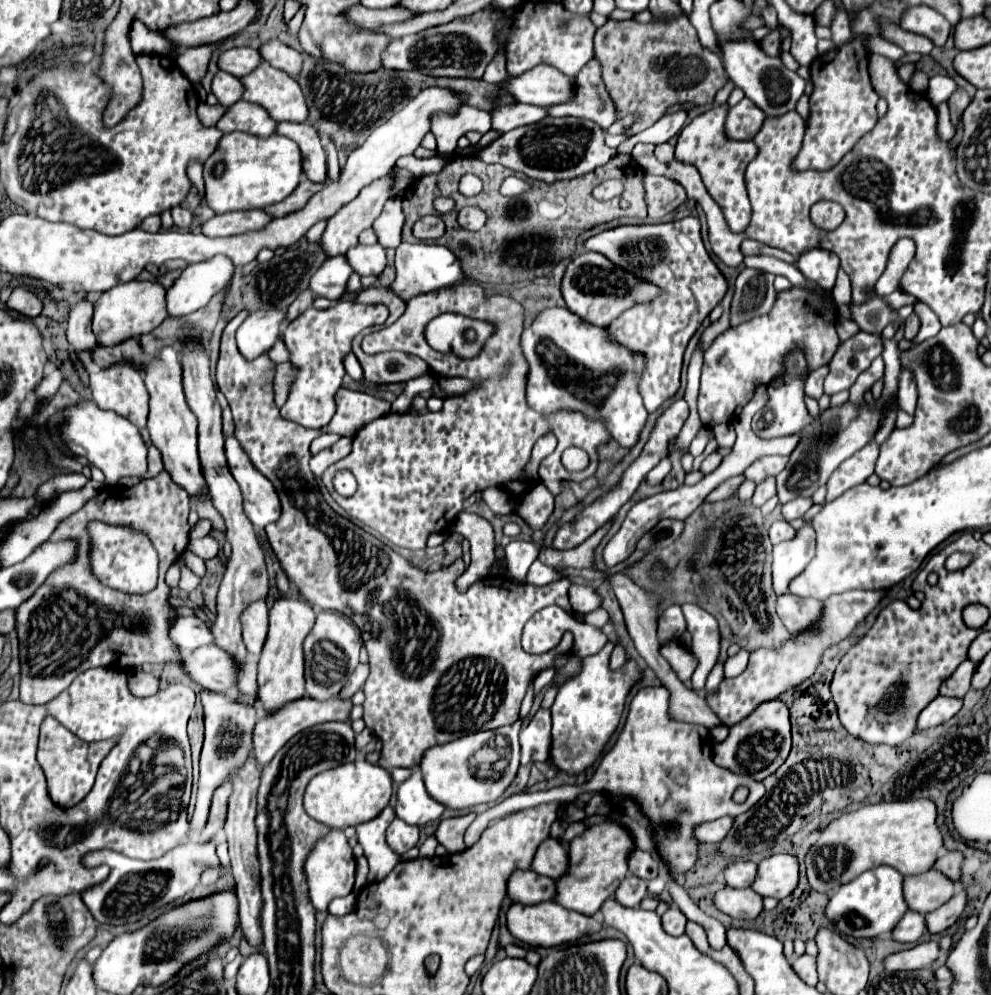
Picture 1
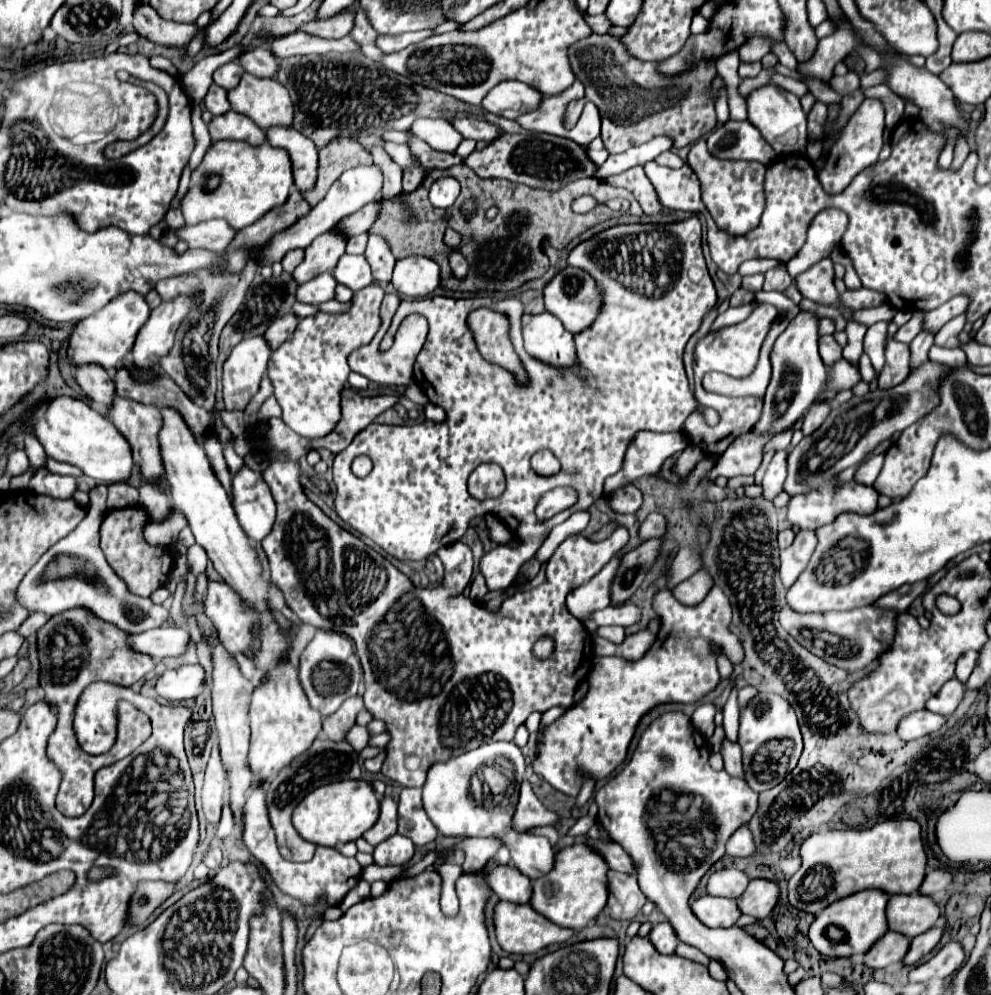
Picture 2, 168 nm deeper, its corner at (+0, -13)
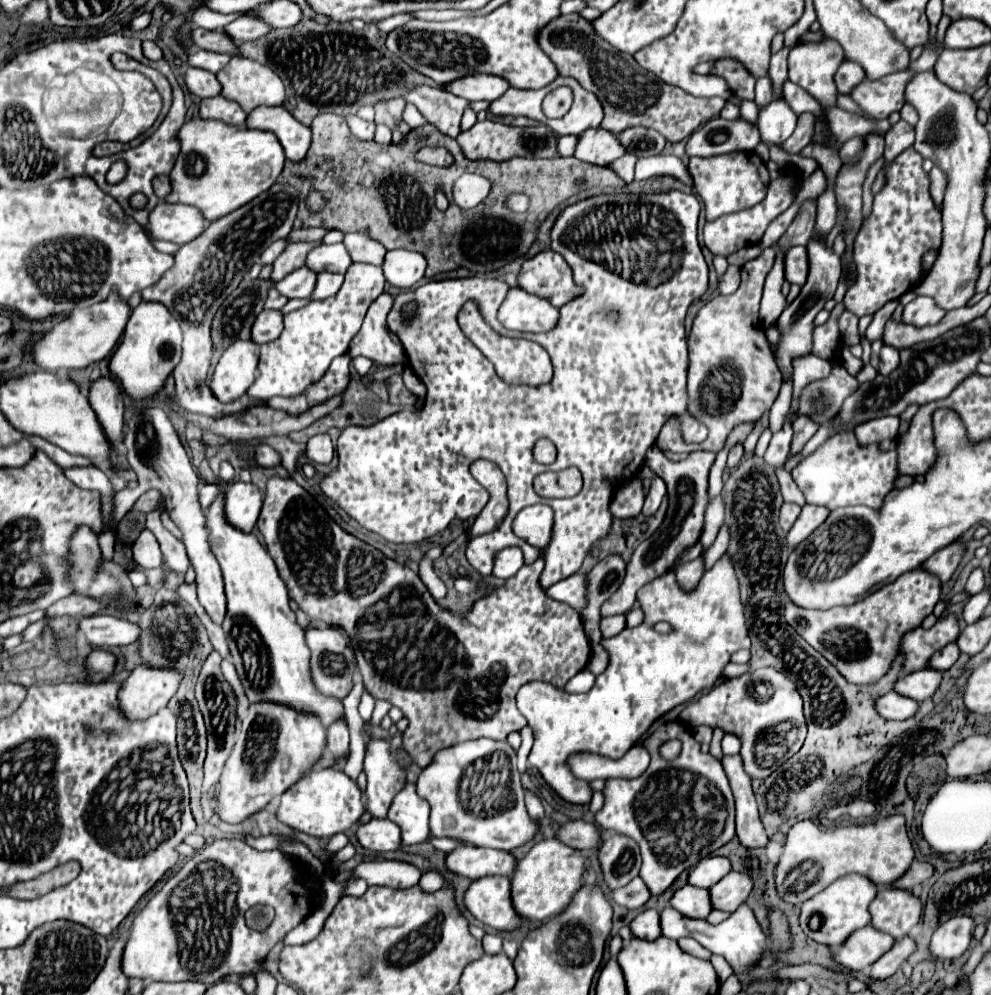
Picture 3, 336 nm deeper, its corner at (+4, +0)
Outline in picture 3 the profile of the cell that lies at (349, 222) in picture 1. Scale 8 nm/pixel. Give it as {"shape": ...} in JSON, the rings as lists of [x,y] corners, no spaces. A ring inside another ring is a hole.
{"shape":[[[306,242],[288,244],[286,250],[274,260],[270,280],[272,280],[272,282],[280,282],[286,274],[294,272],[296,268],[302,268],[302,266],[304,266],[304,260],[306,260],[306,254],[308,254],[314,246],[318,246],[318,244],[306,244]]]}

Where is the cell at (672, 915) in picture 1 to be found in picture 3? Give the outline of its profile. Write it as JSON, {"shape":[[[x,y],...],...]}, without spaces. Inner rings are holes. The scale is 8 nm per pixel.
{"shape":[[[644,910],[640,912],[632,922],[630,930],[636,938],[644,940],[656,940],[660,936],[660,914],[656,910]]]}

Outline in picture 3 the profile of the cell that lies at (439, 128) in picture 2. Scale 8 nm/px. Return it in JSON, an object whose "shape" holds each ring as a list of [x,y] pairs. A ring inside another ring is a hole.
{"shape":[[[406,104],[404,112],[402,112],[402,118],[404,118],[404,122],[406,122],[410,128],[416,128],[416,126],[424,126],[424,124],[426,124],[424,116],[418,114],[416,106],[412,106],[412,104]]]}

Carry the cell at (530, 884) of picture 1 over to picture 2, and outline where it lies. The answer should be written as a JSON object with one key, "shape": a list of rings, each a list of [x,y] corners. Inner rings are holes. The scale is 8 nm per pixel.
{"shape":[[[500,865],[492,871],[486,871],[486,881],[502,901],[512,901],[518,905],[530,901],[532,885],[528,877],[524,877],[514,865]]]}

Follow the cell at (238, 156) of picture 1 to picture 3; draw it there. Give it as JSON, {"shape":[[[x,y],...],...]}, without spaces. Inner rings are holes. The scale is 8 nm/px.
{"shape":[[[196,118],[196,120],[186,122],[178,130],[176,138],[180,140],[180,154],[176,156],[174,168],[170,172],[172,190],[164,200],[196,206],[208,222],[218,220],[218,218],[238,210],[240,206],[248,204],[250,200],[254,200],[256,196],[266,192],[276,182],[276,178],[280,176],[282,166],[284,166],[284,150],[280,148],[280,142],[276,140],[276,136],[272,132],[246,130],[246,128],[216,122],[216,120]]]}

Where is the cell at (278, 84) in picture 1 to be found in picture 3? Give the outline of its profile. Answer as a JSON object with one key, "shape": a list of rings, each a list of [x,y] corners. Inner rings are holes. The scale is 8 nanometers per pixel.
{"shape":[[[234,56],[216,78],[222,84],[220,94],[238,102],[244,112],[252,112],[256,106],[280,106],[284,102],[284,84],[280,76],[250,58]]]}

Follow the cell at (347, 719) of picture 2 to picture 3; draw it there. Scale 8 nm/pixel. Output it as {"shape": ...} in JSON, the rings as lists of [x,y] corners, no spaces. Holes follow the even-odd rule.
{"shape":[[[334,722],[328,728],[326,736],[328,736],[328,750],[332,752],[336,760],[342,760],[350,754],[350,738],[348,738],[348,728],[344,726],[344,722],[338,722],[338,726]]]}

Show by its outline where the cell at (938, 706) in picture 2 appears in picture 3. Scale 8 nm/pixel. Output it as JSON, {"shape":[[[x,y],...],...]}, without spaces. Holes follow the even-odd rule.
{"shape":[[[916,670],[916,672],[910,672],[910,674],[904,674],[902,678],[898,678],[894,682],[894,692],[906,696],[906,698],[912,698],[916,702],[922,702],[926,698],[930,698],[938,684],[942,680],[942,674],[938,670]]]}

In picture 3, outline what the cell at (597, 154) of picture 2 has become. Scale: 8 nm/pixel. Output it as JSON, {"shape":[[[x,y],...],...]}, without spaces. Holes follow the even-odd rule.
{"shape":[[[562,136],[556,144],[556,154],[558,156],[572,156],[574,144],[576,144],[576,136]]]}

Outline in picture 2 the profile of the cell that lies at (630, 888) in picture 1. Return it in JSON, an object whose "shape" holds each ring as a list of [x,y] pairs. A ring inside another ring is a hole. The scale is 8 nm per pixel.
{"shape":[[[618,871],[608,873],[608,909],[610,917],[632,921],[646,903],[642,889],[638,887],[636,875],[626,875]]]}

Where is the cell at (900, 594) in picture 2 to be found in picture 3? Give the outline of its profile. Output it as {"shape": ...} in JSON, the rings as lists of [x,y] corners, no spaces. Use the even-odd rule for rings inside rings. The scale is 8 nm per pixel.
{"shape":[[[956,540],[954,544],[948,544],[946,548],[940,548],[934,552],[934,556],[930,556],[924,562],[924,568],[936,576],[940,576],[942,582],[948,582],[948,578],[952,578],[952,574],[956,572],[960,560],[966,554],[966,542]]]}

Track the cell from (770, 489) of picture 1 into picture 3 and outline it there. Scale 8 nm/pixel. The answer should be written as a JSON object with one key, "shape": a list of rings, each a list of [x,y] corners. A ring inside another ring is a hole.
{"shape":[[[784,422],[784,426],[772,436],[764,460],[776,468],[782,468],[790,456],[790,442],[792,442],[792,424]]]}

